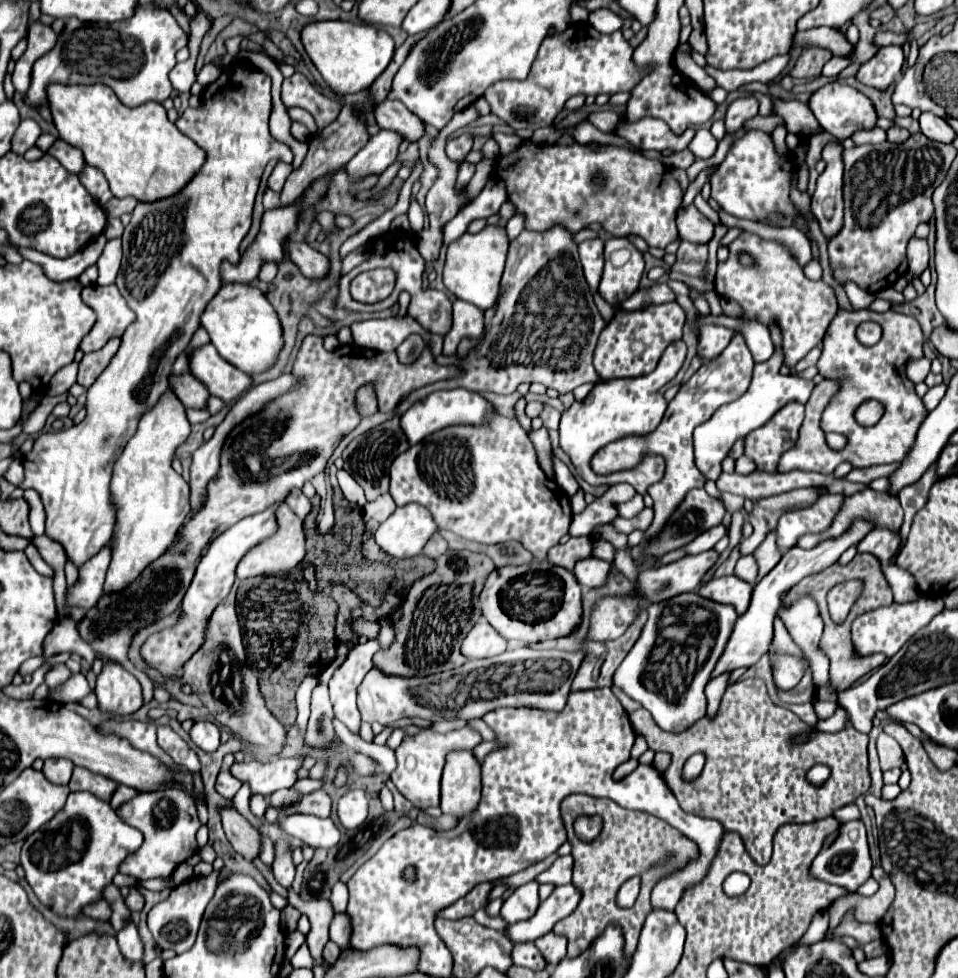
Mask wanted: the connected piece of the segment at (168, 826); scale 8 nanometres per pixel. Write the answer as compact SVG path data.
M184 790L138 794L132 800L124 802L116 812L128 826L136 826L144 834L142 846L134 854L130 854L118 868L120 874L132 876L136 880L168 878L178 864L186 862L198 852L196 832L200 828L200 820L196 814L194 800Z

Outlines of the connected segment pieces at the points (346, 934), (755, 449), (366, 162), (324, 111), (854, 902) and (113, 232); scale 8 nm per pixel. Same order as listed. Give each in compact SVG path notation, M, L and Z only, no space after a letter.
M334 916L330 922L330 940L336 944L344 944L344 940L350 938L350 920L348 916Z
M794 402L790 406L784 406L774 418L770 418L770 422L766 422L766 426L760 426L750 436L746 436L744 454L758 464L758 470L776 472L782 452L794 446L802 420L802 404Z
M380 130L345 166L352 180L360 180L368 174L380 174L396 162L402 136L392 130Z
M294 74L290 78L284 78L282 84L282 102L286 106L300 106L308 110L318 128L326 128L334 118L340 114L340 104L328 96L322 96L302 74Z
M888 874L880 876L880 890L874 896L861 896L857 892L851 892L836 898L828 912L830 912L830 928L836 928L838 922L846 916L848 910L852 910L856 922L880 922L886 908L894 900L894 886L888 878Z
M108 218L108 224L104 229L104 236L108 236L108 240L112 238L120 238L124 232L124 226L120 222L120 218Z

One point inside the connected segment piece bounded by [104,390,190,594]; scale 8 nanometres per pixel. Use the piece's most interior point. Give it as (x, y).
(150, 499)

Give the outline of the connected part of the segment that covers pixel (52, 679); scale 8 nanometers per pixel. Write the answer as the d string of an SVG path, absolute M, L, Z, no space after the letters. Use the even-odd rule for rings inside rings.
M58 664L58 666L54 666L54 668L46 674L46 684L48 684L50 688L56 688L58 684L66 682L68 678L70 678L70 670L68 670L64 664Z

